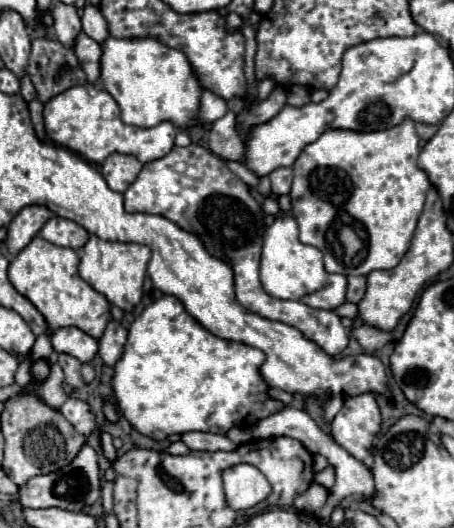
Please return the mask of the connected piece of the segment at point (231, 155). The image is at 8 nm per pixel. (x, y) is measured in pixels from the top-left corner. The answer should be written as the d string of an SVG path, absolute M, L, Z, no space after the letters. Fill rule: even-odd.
M228 111L222 119L218 119L210 133L208 133L208 145L214 155L226 159L226 161L246 161L246 149L242 145L240 135L236 133L236 113Z

